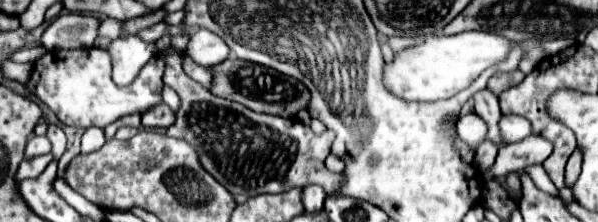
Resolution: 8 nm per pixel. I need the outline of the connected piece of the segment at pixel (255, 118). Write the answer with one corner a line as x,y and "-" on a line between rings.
169,48
165,52
165,62
165,84
169,84
169,78
177,78
173,88
181,98
177,120
167,128
167,136
191,142
199,152
203,168
211,172
211,176
221,182
233,196
257,196
265,192
275,194
289,188
305,188
309,184
319,184
329,196
333,196
345,184
342,173
333,174
323,164
331,152
331,130
315,136
311,128
303,126
299,120
253,112
239,102
215,98
211,92
199,94
191,88
203,88
201,84
193,80
181,80
185,78
183,74
169,74
183,72
181,52

